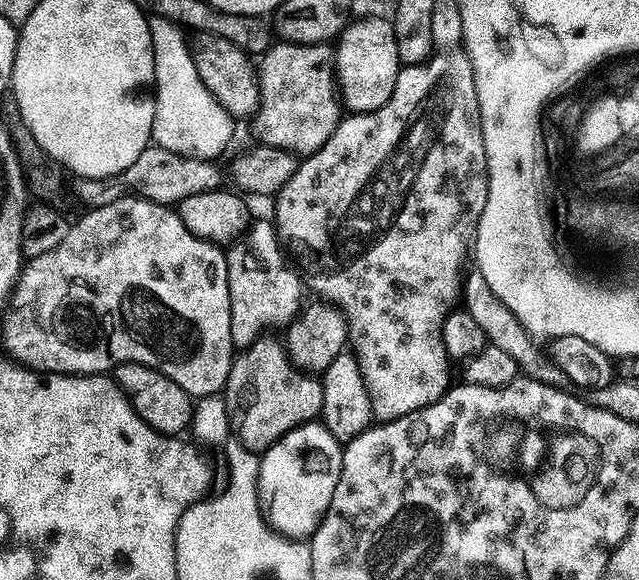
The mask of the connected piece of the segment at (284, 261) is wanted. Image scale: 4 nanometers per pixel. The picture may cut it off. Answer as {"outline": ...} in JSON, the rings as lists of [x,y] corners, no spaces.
{"outline":[[[256,220],[247,232],[226,250],[229,331],[232,346],[239,351],[249,348],[268,331],[275,331],[271,329],[286,330],[299,316],[304,304],[304,282],[289,264],[285,250],[279,244],[279,234],[276,233],[274,224],[270,220],[258,221]]]}

